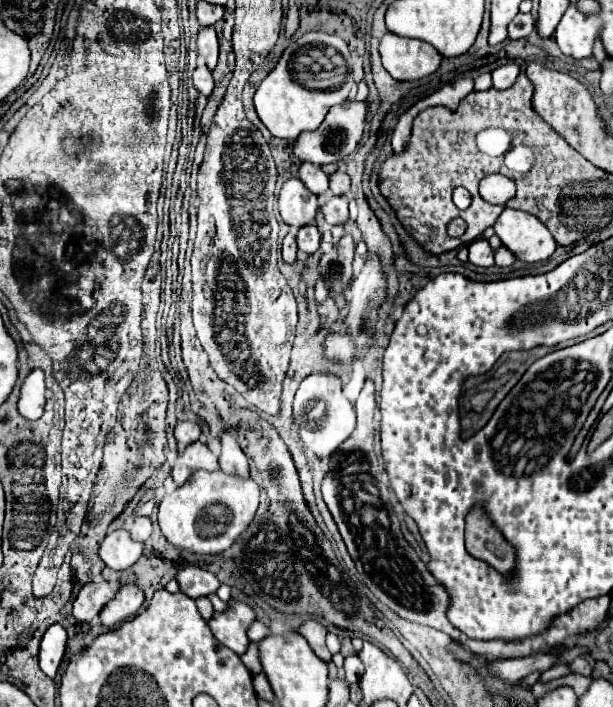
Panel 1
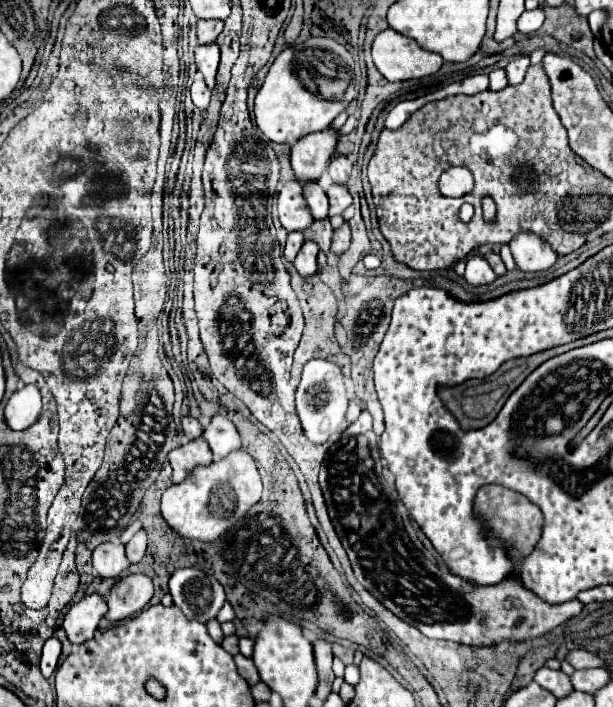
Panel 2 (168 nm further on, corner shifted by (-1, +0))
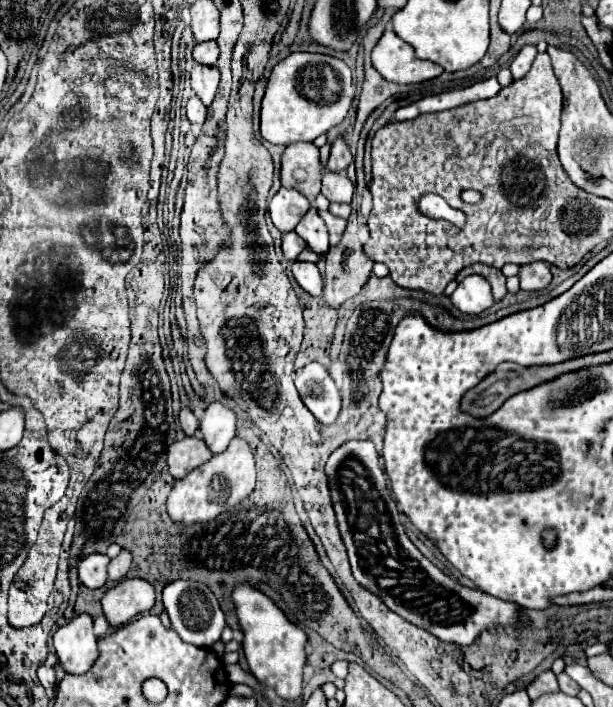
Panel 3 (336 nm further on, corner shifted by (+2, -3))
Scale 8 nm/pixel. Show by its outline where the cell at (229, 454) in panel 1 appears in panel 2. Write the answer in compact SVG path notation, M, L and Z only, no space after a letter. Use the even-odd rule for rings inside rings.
M215 415L211 419L211 423L203 429L203 437L209 443L215 459L223 459L231 451L241 447L241 439L235 425L223 415Z

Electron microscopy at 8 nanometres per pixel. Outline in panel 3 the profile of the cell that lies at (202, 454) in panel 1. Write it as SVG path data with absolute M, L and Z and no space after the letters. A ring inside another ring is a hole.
M184 436L182 440L176 440L168 448L168 468L176 480L184 478L188 472L208 462L210 458L212 458L212 452L208 450L208 446L194 436Z

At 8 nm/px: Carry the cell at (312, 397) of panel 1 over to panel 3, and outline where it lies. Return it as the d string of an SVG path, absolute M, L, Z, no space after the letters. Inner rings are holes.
M310 362L296 372L294 382L304 406L312 412L312 416L322 426L334 424L340 412L340 392L328 370L318 362Z

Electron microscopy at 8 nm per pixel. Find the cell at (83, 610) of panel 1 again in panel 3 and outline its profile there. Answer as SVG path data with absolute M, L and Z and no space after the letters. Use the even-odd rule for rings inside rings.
M78 614L54 634L54 648L60 664L70 674L84 674L96 660L96 636L92 632L92 616Z

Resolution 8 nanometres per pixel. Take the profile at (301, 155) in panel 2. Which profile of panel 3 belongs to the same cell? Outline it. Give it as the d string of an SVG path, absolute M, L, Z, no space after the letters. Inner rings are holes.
M294 142L282 154L282 186L298 190L310 204L320 194L322 162L320 150L312 142Z

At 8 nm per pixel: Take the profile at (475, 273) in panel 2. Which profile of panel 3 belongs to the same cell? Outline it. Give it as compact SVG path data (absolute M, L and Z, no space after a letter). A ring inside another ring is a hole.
M480 274L466 276L452 294L452 302L458 310L466 314L480 314L482 310L490 308L494 302L492 286Z

